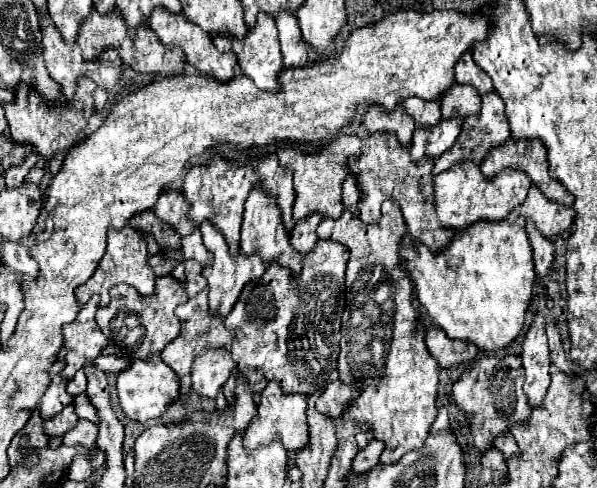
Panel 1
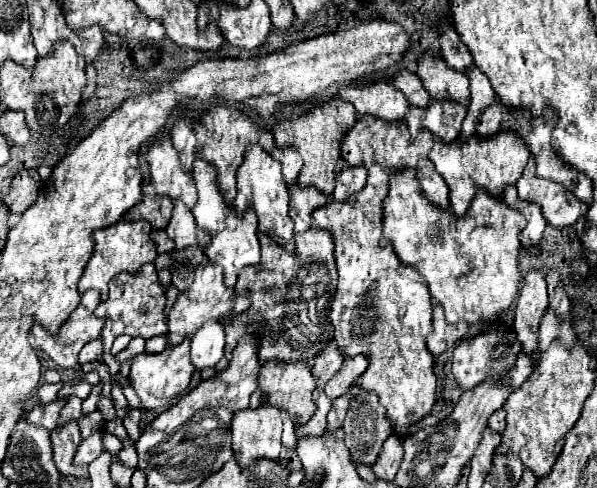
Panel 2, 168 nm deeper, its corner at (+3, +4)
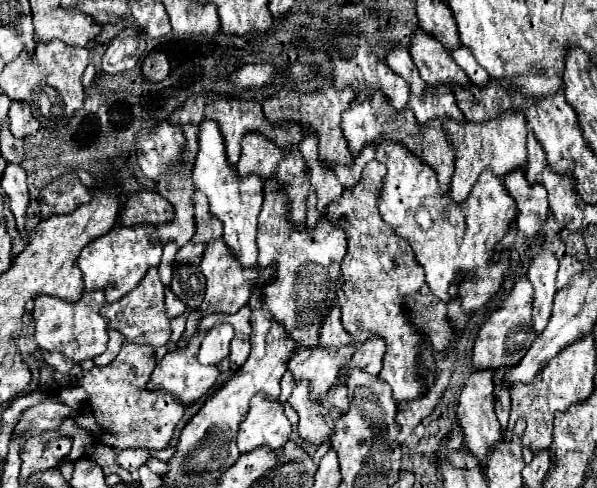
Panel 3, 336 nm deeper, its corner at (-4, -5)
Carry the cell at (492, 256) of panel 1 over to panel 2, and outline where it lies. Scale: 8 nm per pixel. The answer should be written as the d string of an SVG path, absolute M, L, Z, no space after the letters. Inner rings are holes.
M403 169L401 173L389 175L389 195L385 199L383 207L383 235L391 241L397 257L417 269L427 279L429 293L435 301L441 303L445 311L445 321L457 323L467 321L479 323L479 321L497 321L509 311L511 303L515 301L521 285L521 267L519 267L519 249L521 249L521 229L525 229L525 217L519 211L509 209L503 199L495 199L485 193L477 193L471 207L463 217L457 217L449 211L439 211L435 205L431 205L419 189L419 183L415 179L415 171Z

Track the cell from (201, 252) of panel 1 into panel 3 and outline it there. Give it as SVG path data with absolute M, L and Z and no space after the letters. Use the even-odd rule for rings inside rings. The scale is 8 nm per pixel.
M196 192L194 194L194 206L196 206L196 234L192 238L194 244L198 242L210 242L216 238L222 238L222 222L218 218L212 218L208 214L208 198L206 194Z

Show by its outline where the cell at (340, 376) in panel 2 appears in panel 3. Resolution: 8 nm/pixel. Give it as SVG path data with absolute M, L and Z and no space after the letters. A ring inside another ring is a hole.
M368 338L358 346L358 350L352 356L352 366L368 366L368 374L378 376L384 356L384 338Z

